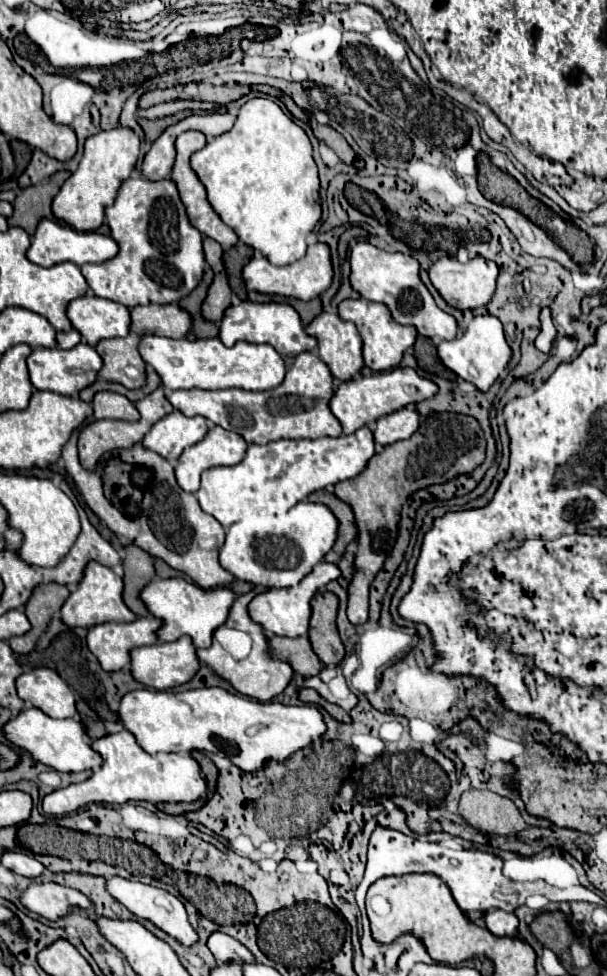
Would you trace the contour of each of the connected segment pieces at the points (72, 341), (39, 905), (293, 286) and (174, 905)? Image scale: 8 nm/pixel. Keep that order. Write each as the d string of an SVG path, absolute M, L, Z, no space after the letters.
M71 329L71 331L57 331L57 345L61 349L71 349L79 341L81 341L81 335L75 329Z
M57 883L29 885L21 895L21 903L49 921L59 921L61 917L75 913L77 907L81 907L81 911L93 911L93 903L87 895Z
M313 243L309 245L305 257L277 267L271 265L265 257L255 255L243 269L243 281L245 287L251 291L259 291L259 293L271 293L271 295L283 295L283 297L295 297L295 299L315 299L319 297L323 291L329 289L333 279L333 269L331 269L331 255L329 255L329 247L325 243Z
M111 877L107 881L107 891L119 901L123 903L133 915L137 917L145 917L149 919L155 927L159 927L161 931L165 931L167 935L171 935L175 941L179 941L181 945L185 947L191 947L199 941L199 935L197 931L191 927L189 919L187 919L187 911L181 903L179 897L171 895L169 891L161 889L161 887L151 887L151 885L145 885L145 883L135 883L135 881L129 881L129 879L123 879L123 877Z

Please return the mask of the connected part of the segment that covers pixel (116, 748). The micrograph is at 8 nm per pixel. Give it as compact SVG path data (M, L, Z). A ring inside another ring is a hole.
M119 731L113 735L105 735L101 739L91 741L91 749L95 749L103 757L103 765L97 773L93 773L87 781L57 789L43 797L43 813L45 815L67 815L87 803L127 803L127 801L151 801L151 803L179 803L179 801L195 801L199 799L207 785L201 777L199 763L189 753L161 753L161 757L153 757L145 753L129 731Z

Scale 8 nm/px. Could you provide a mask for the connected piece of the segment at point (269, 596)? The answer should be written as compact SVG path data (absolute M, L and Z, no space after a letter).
M319 563L313 567L313 571L309 575L305 575L299 585L289 587L289 589L267 589L259 595L253 597L253 601L249 603L249 617L261 625L267 633L273 635L281 635L281 637L299 637L299 635L307 635L307 627L309 627L309 613L311 613L311 597L315 595L317 589L325 587L329 581L339 577L339 569L333 563Z

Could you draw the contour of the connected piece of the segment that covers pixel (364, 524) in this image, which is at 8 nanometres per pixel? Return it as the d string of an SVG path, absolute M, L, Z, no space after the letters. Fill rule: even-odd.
M435 413L421 419L419 429L405 441L387 445L375 453L367 467L353 479L339 481L335 495L351 505L357 525L357 553L353 561L353 579L347 587L347 617L351 623L365 623L369 611L369 583L381 569L397 535L397 519L403 501L417 489L443 483L459 473L469 473L485 459L485 437L479 423L469 415Z

